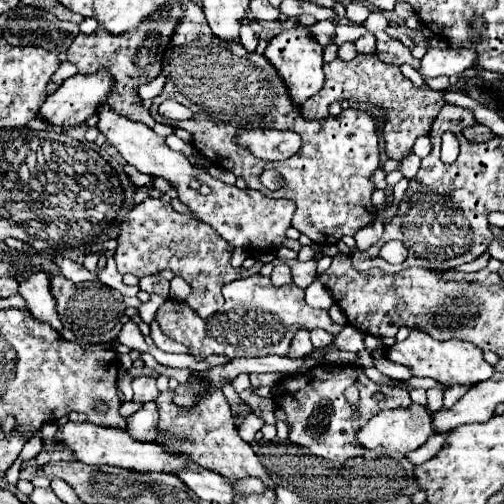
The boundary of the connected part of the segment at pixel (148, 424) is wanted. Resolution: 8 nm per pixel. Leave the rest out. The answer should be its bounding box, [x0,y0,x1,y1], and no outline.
[125,402,159,442]

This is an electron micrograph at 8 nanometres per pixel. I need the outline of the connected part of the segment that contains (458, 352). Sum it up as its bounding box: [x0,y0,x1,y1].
[385,330,493,386]

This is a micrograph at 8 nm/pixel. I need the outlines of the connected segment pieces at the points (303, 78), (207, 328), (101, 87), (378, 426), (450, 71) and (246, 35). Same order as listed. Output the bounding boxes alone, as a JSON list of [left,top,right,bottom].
[[263,24,325,106],[157,276,341,360],[37,70,113,130],[357,404,433,454],[419,48,477,78],[240,24,259,52]]

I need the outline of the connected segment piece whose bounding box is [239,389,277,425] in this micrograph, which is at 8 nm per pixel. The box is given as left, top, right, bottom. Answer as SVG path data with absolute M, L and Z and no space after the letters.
M249 389L239 394L243 402L250 406L252 412L257 414L268 425L275 425L277 419L273 410L274 400L272 398L262 398L250 393Z

